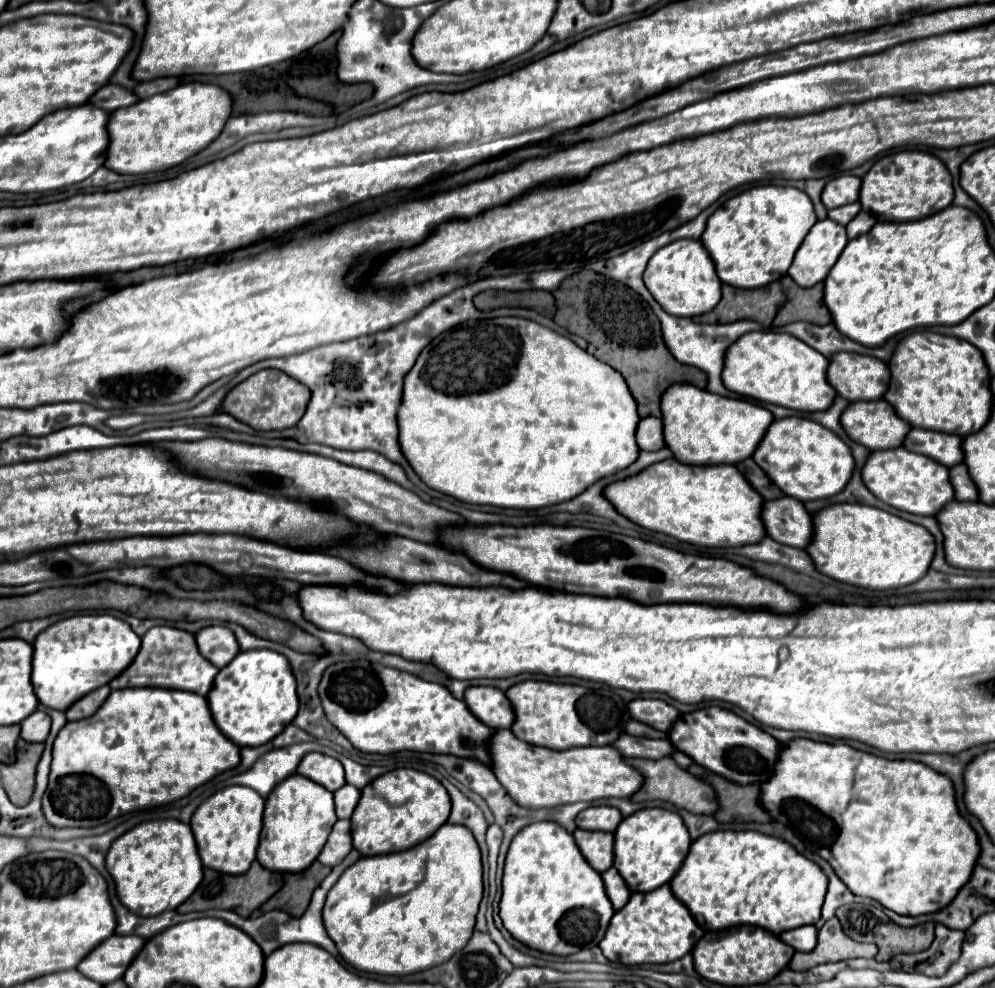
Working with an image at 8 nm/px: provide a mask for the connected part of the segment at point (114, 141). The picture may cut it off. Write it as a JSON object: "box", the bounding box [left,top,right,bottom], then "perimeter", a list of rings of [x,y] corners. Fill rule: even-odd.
{"box":[104,83,228,175],"perimeter":[[[186,83],[170,89],[168,93],[160,93],[156,97],[148,97],[138,101],[136,105],[128,109],[116,109],[116,113],[110,113],[108,117],[108,149],[106,149],[106,161],[104,167],[122,173],[122,175],[138,175],[138,173],[150,173],[174,167],[182,163],[184,159],[192,157],[194,153],[202,151],[208,143],[212,143],[220,129],[224,129],[224,121],[228,121],[228,93],[216,85],[206,83]]]}

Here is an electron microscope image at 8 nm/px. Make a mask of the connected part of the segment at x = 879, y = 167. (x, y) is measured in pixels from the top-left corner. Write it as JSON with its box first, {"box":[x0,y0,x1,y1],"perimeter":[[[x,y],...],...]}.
{"box":[862,151,954,221],"perimeter":[[[900,151],[878,159],[862,179],[862,209],[888,221],[916,221],[946,209],[954,199],[952,175],[946,165],[924,151]]]}

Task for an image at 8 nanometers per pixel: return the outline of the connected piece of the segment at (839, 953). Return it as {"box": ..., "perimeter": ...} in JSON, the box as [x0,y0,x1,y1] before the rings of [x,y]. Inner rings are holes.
{"box":[788,917,878,971],"perimeter":[[[832,917],[818,931],[816,949],[812,953],[794,953],[788,967],[792,971],[808,971],[822,963],[846,961],[846,959],[856,959],[856,957],[872,959],[876,951],[878,949],[872,943],[856,943],[850,937],[846,937],[844,931],[840,929],[840,921]]]}

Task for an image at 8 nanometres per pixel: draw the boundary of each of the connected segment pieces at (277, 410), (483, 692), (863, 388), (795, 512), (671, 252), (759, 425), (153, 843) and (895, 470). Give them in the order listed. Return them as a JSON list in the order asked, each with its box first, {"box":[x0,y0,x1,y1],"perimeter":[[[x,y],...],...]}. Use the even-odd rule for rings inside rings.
[{"box":[220,369,310,431],"perimeter":[[[264,369],[258,371],[256,375],[250,375],[234,389],[230,389],[220,405],[220,411],[230,413],[232,417],[250,425],[256,431],[274,431],[296,425],[302,419],[308,401],[310,401],[310,391],[302,383],[298,383],[296,379],[288,377],[282,371]]]},{"box":[464,687,514,729],"perimeter":[[[470,687],[464,701],[480,721],[494,729],[510,729],[514,723],[510,699],[498,687]]]},{"box":[828,353,888,401],"perimeter":[[[836,353],[830,357],[828,383],[846,401],[876,401],[888,389],[888,367],[870,355]]]},{"box":[762,497,812,549],"perimeter":[[[780,497],[764,501],[762,523],[766,535],[782,545],[792,545],[804,549],[812,539],[812,517],[804,509],[802,501],[792,497]]]},{"box":[644,239,722,317],"perimeter":[[[678,239],[656,251],[644,271],[644,283],[652,297],[670,315],[696,317],[712,311],[720,301],[722,281],[716,277],[714,263],[698,239]]]},{"box":[660,385,772,465],"perimeter":[[[670,385],[660,399],[662,425],[664,425],[664,443],[674,453],[674,457],[688,465],[716,465],[728,463],[734,465],[752,455],[760,433],[768,429],[772,413],[760,405],[754,405],[744,399],[722,397],[694,385]]]},{"box":[106,819,202,917],"perimeter":[[[176,819],[146,821],[120,835],[108,849],[106,869],[116,883],[120,903],[140,917],[176,909],[202,881],[202,865],[190,825]]]},{"box":[862,447,954,515],"perimeter":[[[904,447],[872,451],[862,467],[862,481],[870,493],[886,505],[916,515],[934,515],[954,499],[954,489],[948,481],[948,469],[926,455],[912,453]]]}]

